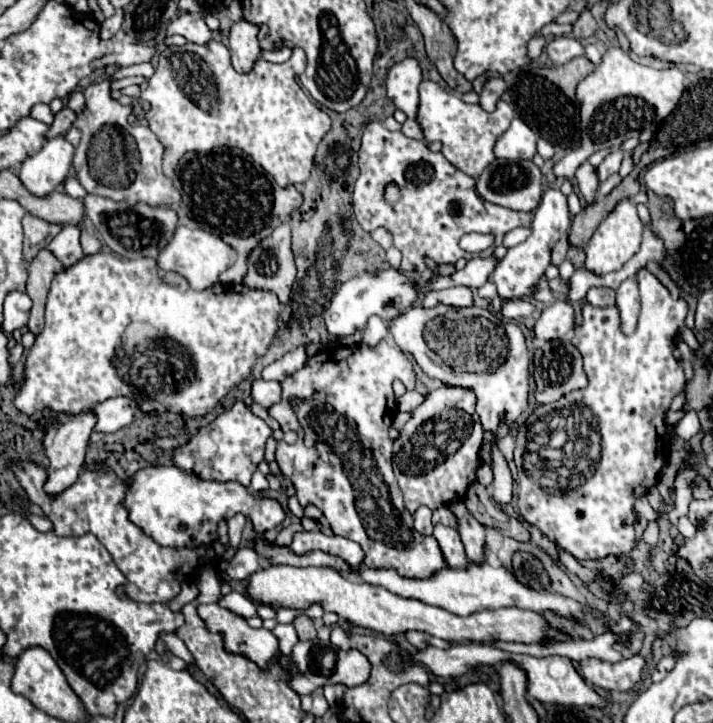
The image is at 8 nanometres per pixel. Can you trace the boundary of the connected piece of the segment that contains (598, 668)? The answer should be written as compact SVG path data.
M641 653L623 659L621 663L607 663L595 657L583 659L579 663L581 677L595 687L603 687L605 691L631 691L639 681L647 667L647 661Z

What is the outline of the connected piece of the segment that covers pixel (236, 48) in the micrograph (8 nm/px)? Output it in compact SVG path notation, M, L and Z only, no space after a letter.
M245 19L237 21L229 29L229 51L231 51L231 63L233 69L243 73L253 67L253 63L259 59L259 41L257 41L259 27L253 23L247 23Z

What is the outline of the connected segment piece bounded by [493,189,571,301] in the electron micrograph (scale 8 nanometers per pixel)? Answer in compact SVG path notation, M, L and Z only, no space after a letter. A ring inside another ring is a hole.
M547 189L535 211L535 219L531 223L531 235L523 243L507 249L507 255L499 261L499 265L493 271L493 283L497 285L497 293L503 301L529 297L533 293L533 285L539 281L539 277L551 263L551 247L567 233L569 225L571 221L569 221L567 197L559 189Z

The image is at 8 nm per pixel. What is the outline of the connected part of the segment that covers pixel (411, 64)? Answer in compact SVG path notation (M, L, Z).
M405 57L403 61L393 63L387 73L387 97L411 119L417 117L419 83L421 67L413 57Z

